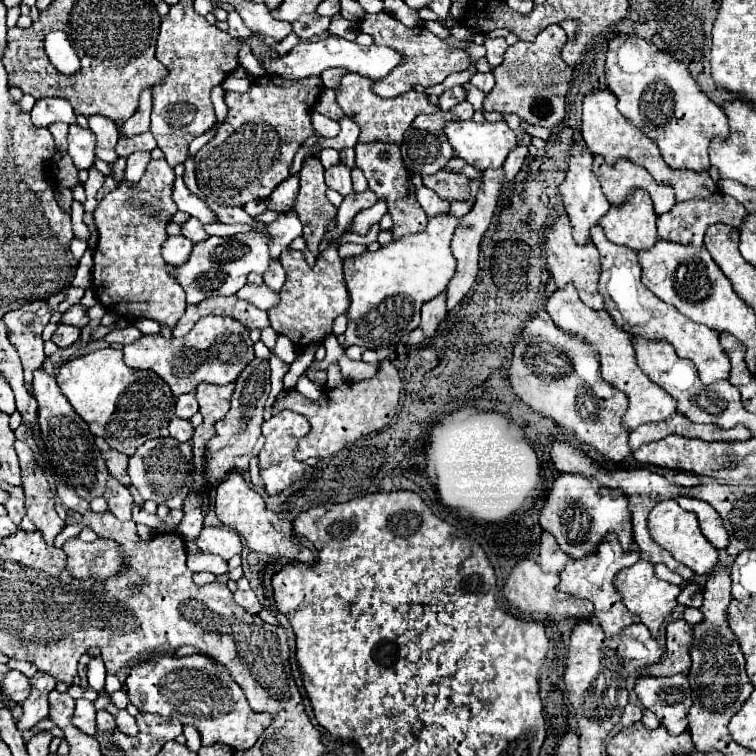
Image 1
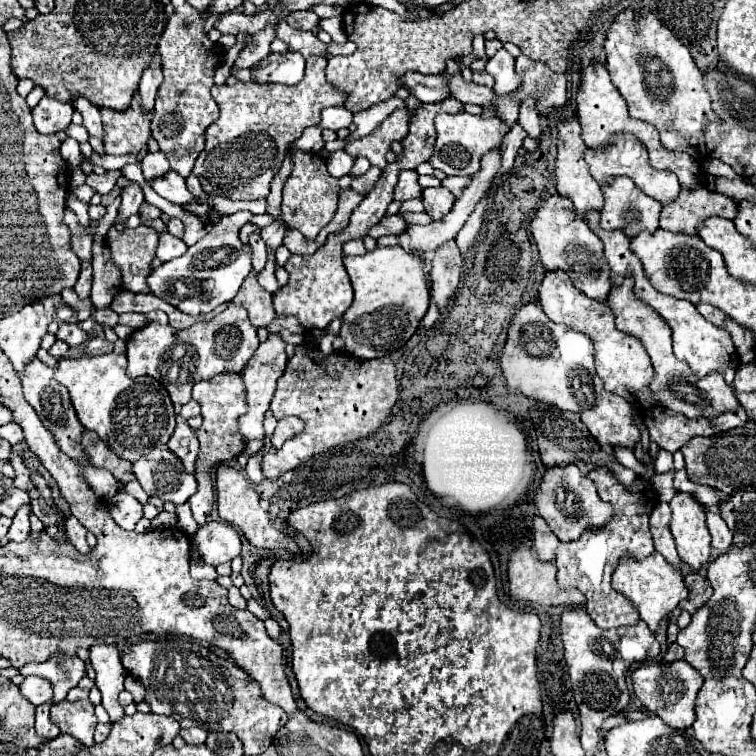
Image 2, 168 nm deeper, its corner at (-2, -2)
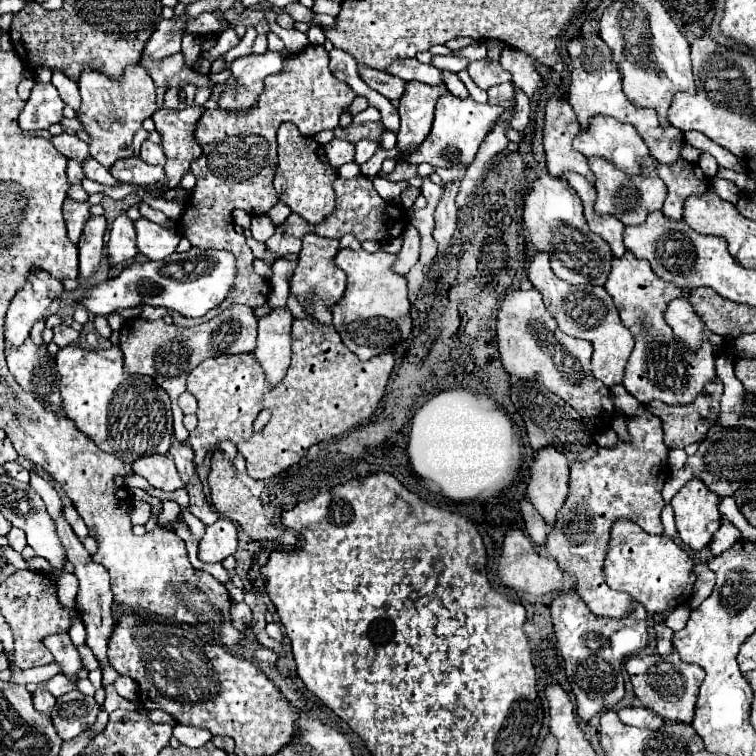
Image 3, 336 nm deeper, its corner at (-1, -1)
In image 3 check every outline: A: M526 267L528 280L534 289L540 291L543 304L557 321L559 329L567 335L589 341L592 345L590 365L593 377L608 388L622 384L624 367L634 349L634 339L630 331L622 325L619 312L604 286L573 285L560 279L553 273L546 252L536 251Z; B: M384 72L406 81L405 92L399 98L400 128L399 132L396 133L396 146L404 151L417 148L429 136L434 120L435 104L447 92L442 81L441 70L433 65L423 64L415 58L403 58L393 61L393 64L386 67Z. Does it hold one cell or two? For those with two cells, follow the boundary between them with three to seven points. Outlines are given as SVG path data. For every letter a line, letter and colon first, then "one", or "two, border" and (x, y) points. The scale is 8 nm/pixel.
A: one
B: two, border (406, 82), (408, 80), (416, 80), (427, 84), (443, 85)

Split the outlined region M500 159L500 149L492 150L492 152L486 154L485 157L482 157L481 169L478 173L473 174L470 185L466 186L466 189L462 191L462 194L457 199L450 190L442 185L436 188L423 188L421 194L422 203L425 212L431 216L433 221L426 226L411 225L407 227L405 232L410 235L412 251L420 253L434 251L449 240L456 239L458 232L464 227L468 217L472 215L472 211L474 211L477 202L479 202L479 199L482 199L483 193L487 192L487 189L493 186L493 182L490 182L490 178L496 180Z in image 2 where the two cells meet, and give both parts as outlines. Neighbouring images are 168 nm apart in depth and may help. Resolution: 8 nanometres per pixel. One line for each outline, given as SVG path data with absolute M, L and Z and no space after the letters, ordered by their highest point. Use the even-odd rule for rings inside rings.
M500 149L492 150L492 152L486 154L485 157L482 157L481 169L478 173L473 174L470 185L466 186L466 189L462 191L460 197L456 199L453 208L450 209L449 214L446 214L444 218L437 221L432 221L431 224L426 226L411 225L407 227L405 232L410 235L409 237L411 240L412 251L417 251L420 253L426 253L432 250L434 251L449 240L456 239L458 232L460 232L460 229L464 227L468 217L472 215L472 211L474 211L477 202L479 202L479 199L482 199L483 193L487 192L487 189L493 186L493 182L490 182L490 178L496 180L500 159Z
M442 185L436 188L423 188L421 199L425 212L431 216L433 221L440 220L449 214L456 202L454 194Z

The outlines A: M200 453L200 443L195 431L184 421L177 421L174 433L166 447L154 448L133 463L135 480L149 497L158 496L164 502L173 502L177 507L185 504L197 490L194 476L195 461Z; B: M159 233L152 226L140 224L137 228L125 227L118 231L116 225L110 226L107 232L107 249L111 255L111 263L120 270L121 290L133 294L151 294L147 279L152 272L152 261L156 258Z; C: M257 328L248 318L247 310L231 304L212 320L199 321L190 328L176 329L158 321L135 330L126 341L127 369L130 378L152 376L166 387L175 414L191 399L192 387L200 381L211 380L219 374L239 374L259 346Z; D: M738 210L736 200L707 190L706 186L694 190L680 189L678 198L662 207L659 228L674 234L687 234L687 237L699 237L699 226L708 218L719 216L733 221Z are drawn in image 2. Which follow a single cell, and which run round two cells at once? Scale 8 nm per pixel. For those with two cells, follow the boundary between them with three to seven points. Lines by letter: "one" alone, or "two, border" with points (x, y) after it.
A: two, border (166, 447), (178, 458), (186, 470), (193, 473)
B: one
C: one
D: one

